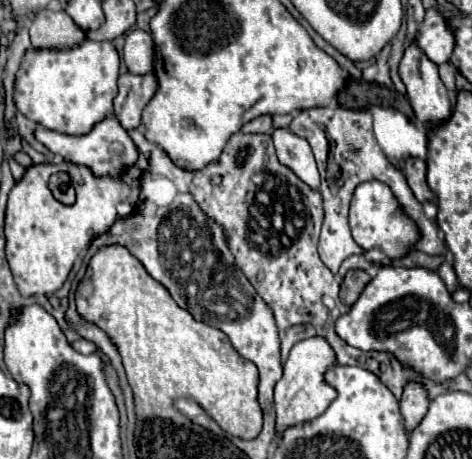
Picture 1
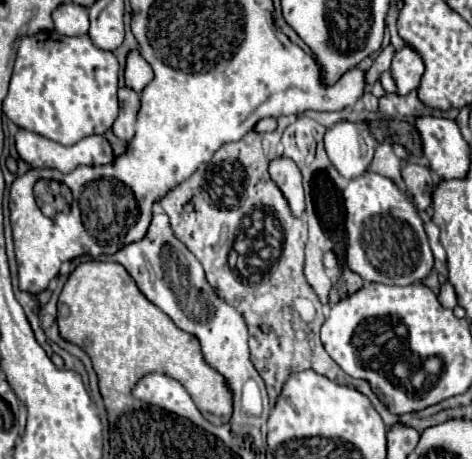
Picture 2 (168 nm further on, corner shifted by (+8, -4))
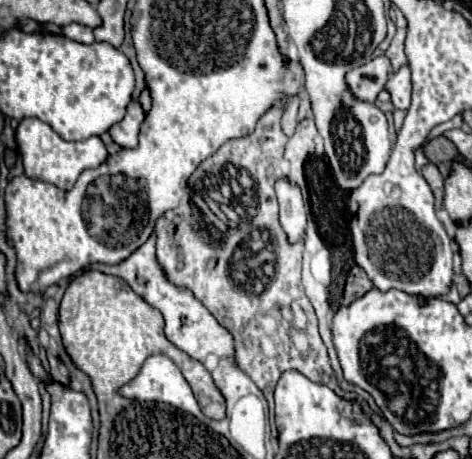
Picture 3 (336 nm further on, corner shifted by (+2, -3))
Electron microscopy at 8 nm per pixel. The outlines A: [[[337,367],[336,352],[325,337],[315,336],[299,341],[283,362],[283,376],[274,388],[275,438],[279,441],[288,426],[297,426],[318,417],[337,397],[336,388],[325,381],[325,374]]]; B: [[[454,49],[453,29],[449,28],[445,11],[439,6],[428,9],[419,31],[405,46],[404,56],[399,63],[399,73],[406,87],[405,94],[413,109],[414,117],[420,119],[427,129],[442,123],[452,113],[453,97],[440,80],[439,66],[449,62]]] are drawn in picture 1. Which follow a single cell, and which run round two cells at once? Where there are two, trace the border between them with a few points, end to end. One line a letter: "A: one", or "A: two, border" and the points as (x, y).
A: one
B: two, border (413, 39), (416, 41), (416, 46), (429, 59), (439, 65)

